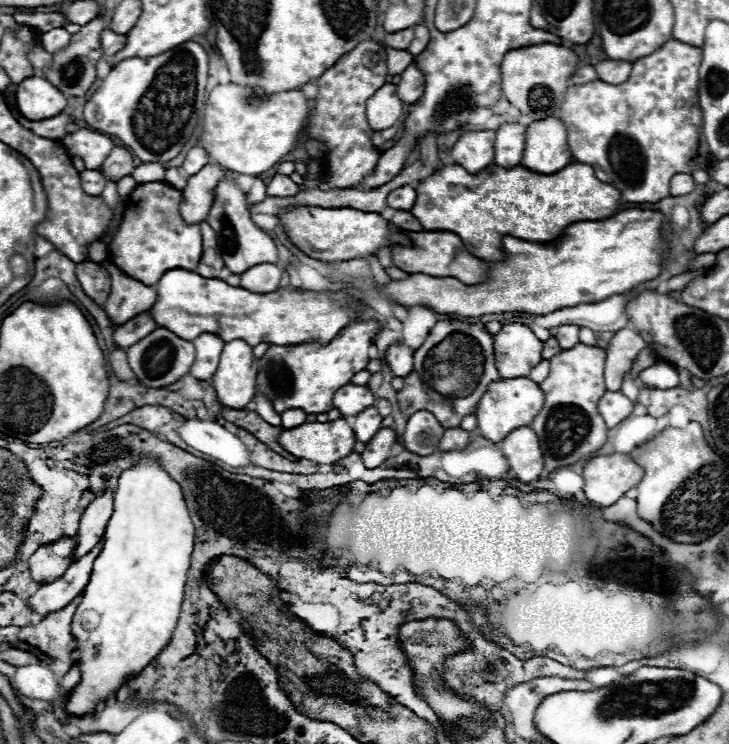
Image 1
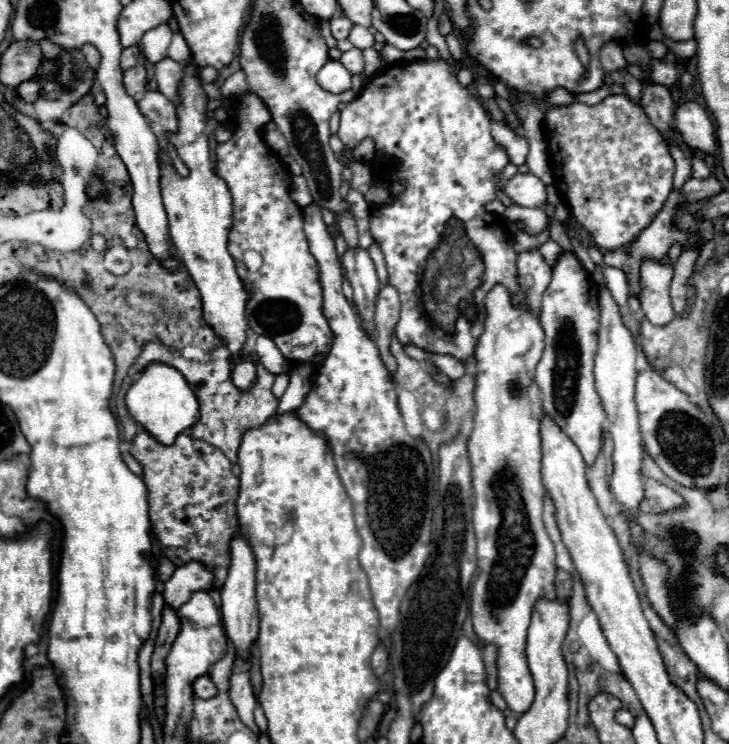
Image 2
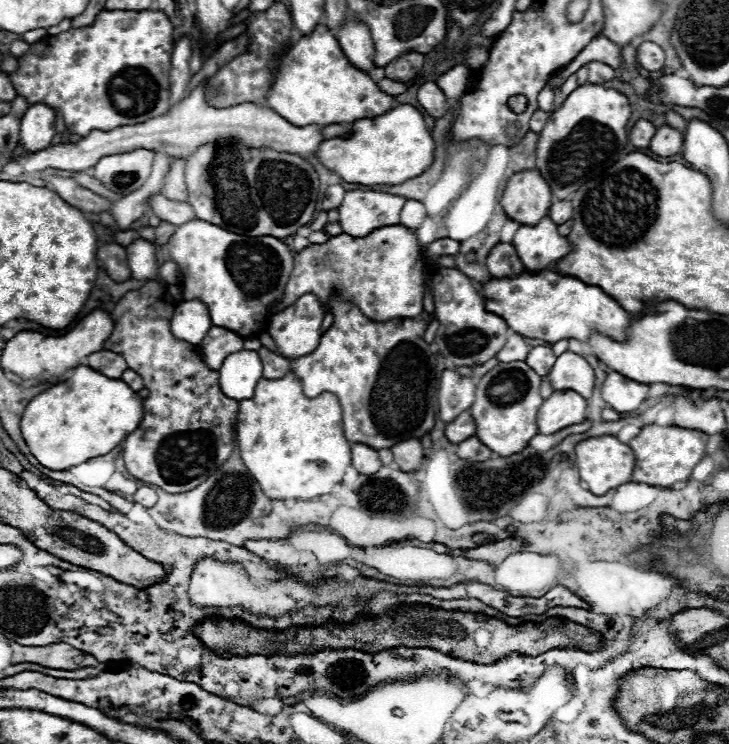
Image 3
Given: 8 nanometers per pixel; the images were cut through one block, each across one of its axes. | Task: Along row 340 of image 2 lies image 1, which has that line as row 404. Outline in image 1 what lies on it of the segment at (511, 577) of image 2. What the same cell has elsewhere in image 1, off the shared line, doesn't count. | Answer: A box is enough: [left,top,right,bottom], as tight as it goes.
[476,378,544,442]

